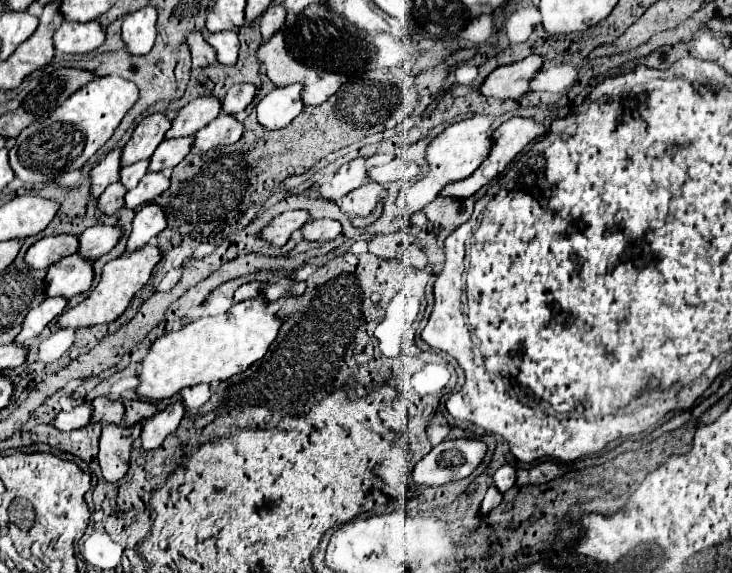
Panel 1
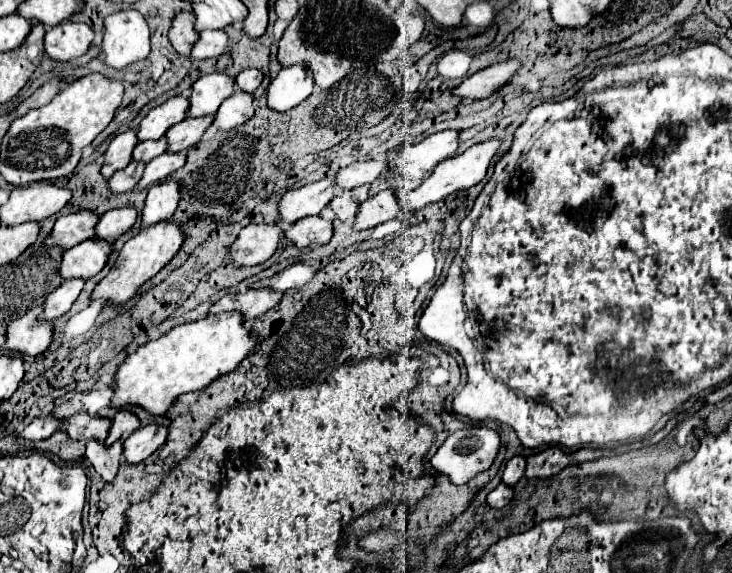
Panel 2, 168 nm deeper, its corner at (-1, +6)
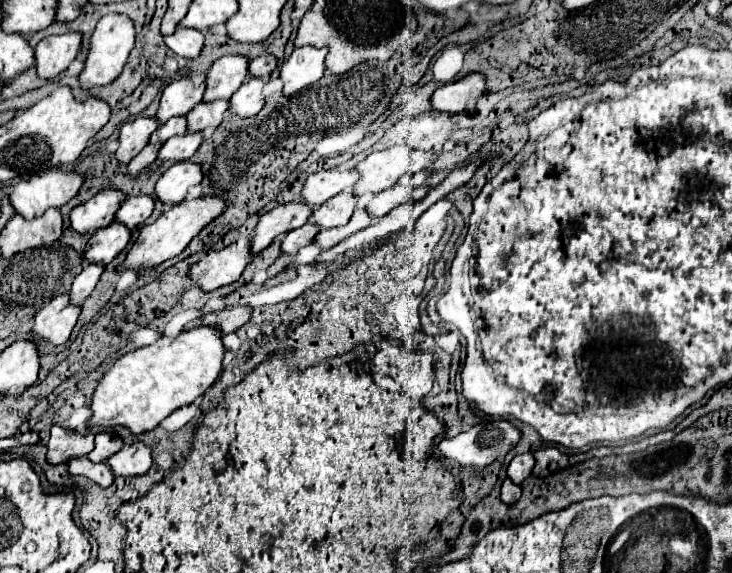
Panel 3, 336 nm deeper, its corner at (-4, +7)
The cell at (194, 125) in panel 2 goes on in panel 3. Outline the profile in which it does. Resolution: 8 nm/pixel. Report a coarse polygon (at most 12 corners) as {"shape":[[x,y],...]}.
{"shape":[[228,100],[200,102],[188,114],[188,132],[220,126]]}

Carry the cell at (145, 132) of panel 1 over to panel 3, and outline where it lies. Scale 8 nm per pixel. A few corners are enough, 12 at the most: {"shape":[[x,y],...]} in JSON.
{"shape":[[172,80],[160,98],[158,122],[186,116],[204,94],[204,84]]}

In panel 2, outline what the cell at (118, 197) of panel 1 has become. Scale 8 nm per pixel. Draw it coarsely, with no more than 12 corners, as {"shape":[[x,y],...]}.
{"shape":[[129,163],[109,179],[111,193],[133,191],[143,163]]}

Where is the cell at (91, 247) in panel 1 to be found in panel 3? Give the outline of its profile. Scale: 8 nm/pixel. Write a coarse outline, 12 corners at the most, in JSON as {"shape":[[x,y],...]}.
{"shape":[[146,194],[128,196],[116,220],[128,228],[142,224],[154,210]]}

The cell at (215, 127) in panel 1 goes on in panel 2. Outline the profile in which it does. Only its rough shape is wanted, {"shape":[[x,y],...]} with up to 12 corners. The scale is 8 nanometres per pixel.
{"shape":[[235,91],[217,109],[213,125],[231,131],[251,119],[253,95]]}

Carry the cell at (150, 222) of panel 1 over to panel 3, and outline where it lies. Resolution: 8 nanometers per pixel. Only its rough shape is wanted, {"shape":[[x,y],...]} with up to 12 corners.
{"shape":[[184,160],[172,164],[156,184],[164,206],[188,196],[202,182],[202,168]]}

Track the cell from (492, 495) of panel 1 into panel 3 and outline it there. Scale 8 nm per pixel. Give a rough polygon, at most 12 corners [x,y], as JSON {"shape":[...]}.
{"shape":[[508,478],[502,482],[502,502],[514,504],[520,498],[520,486]]}

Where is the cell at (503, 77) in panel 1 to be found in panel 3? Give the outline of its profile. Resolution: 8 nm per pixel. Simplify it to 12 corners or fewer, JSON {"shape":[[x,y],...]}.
{"shape":[[482,74],[440,86],[430,112],[462,112],[484,94]]}

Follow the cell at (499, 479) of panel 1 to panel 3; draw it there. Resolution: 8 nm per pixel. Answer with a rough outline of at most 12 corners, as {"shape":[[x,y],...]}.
{"shape":[[514,456],[506,474],[522,484],[532,474],[534,456]]}

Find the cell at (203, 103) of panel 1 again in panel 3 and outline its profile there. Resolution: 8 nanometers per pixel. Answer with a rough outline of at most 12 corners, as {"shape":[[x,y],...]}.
{"shape":[[248,58],[214,62],[204,100],[228,100],[248,76]]}

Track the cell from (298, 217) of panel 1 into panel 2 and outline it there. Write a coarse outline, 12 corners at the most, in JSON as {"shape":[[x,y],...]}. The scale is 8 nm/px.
{"shape":[[249,223],[231,247],[235,265],[265,263],[279,223]]}

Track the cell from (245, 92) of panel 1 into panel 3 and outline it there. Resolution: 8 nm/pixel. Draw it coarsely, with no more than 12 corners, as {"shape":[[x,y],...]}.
{"shape":[[258,56],[250,62],[250,76],[268,78],[276,58]]}

